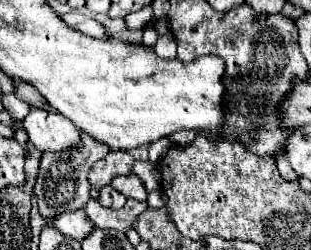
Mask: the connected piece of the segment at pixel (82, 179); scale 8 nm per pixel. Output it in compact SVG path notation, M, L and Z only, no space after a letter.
M81 132L81 148L79 150L67 150L67 152L59 152L59 154L43 154L37 184L35 184L33 192L37 196L39 212L41 212L43 220L47 220L47 224L51 224L51 220L61 212L73 212L73 210L85 208L85 204L89 202L89 192L91 192L87 172L93 168L93 164L97 160L105 158L107 152L109 152L109 148L105 144L93 140L89 134Z

